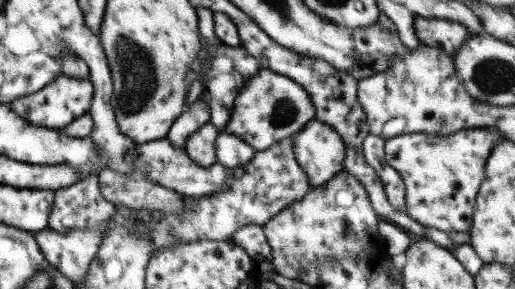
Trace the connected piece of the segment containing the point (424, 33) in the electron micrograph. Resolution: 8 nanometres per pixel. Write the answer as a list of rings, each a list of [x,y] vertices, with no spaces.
[[[417,18],[414,28],[420,44],[441,48],[451,55],[470,38],[469,30],[455,20]]]

